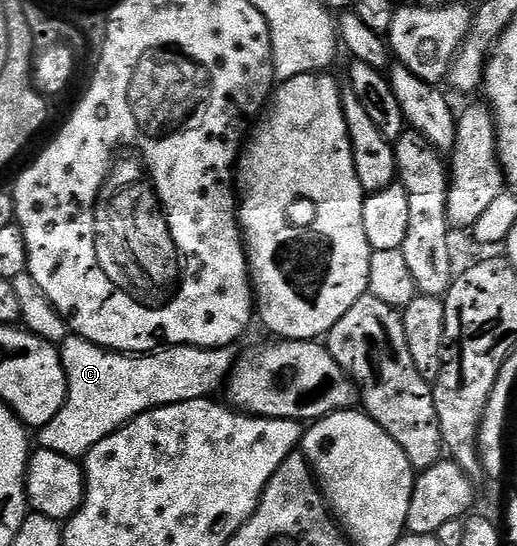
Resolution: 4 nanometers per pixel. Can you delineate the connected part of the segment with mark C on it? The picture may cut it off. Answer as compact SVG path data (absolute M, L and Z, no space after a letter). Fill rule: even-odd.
M70 334L59 345L63 369L67 377L67 397L63 409L55 413L55 417L40 428L40 446L46 451L54 451L69 459L80 460L103 437L115 433L125 423L130 423L148 411L157 407L182 403L183 401L206 398L226 382L236 362L236 352L232 348L201 348L191 346L166 346L144 355L127 355L119 351L106 351L91 341Z

